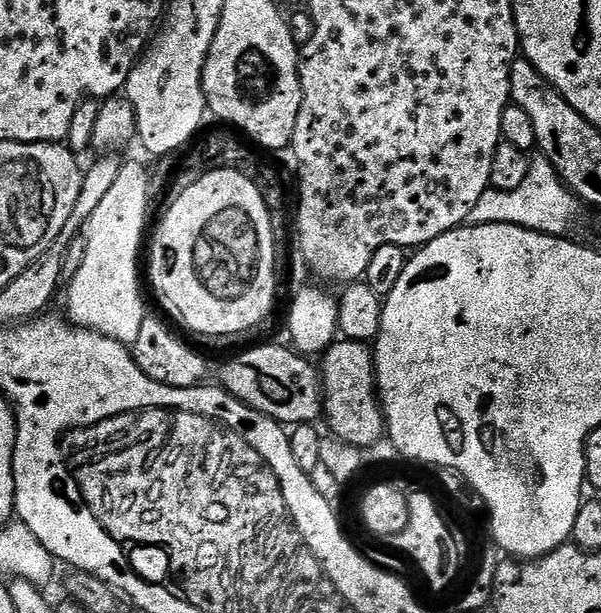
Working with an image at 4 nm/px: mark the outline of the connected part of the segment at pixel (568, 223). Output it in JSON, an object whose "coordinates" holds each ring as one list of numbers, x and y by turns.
{"coordinates":[[543,156,533,157,530,161,530,172,526,172,526,180,521,187,516,188,514,192,502,192,501,190,488,189,483,196,478,199,478,204,470,211,467,225,481,226,482,224,514,224,534,232,543,234,554,234,564,236,569,233,568,229,576,222,576,217,582,209,581,203,575,194,568,189,563,178,558,176,558,172,550,164,550,160]]}

